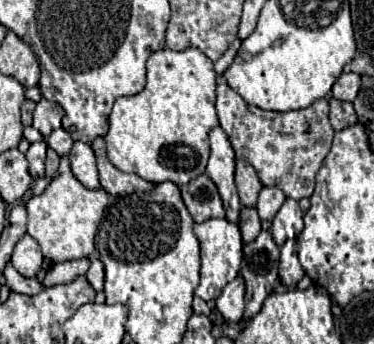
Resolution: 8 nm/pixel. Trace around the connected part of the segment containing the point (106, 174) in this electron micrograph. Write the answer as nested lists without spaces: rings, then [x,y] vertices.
[[[98,137],[92,143],[92,149],[96,153],[98,159],[98,177],[100,177],[100,185],[104,191],[108,191],[110,195],[130,195],[134,191],[150,191],[154,185],[150,181],[144,181],[142,177],[134,175],[134,173],[124,173],[118,171],[106,157],[106,141],[104,137]]]

